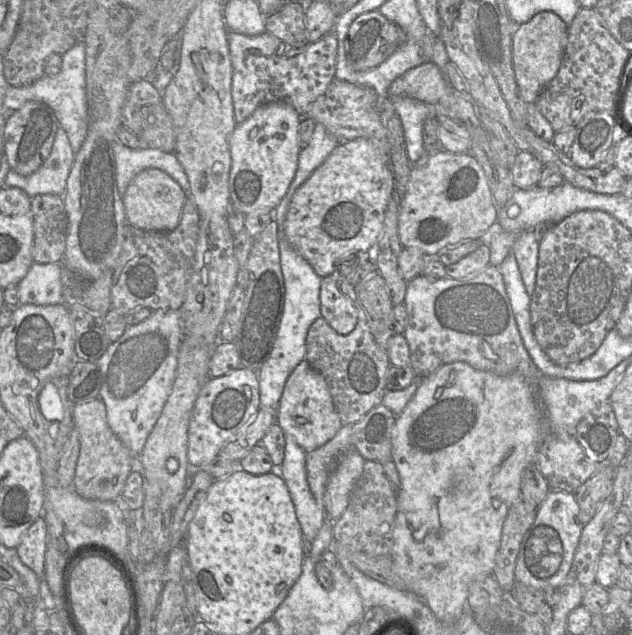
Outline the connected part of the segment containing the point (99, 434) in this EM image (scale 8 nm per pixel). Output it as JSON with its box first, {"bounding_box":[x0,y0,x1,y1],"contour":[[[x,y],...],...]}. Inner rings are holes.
{"bounding_box":[72,397,135,501],"contour":[[[97,397],[72,408],[72,418],[78,430],[80,450],[72,487],[75,492],[91,500],[118,501],[125,482],[132,472],[135,458],[111,430],[103,401]]]}

